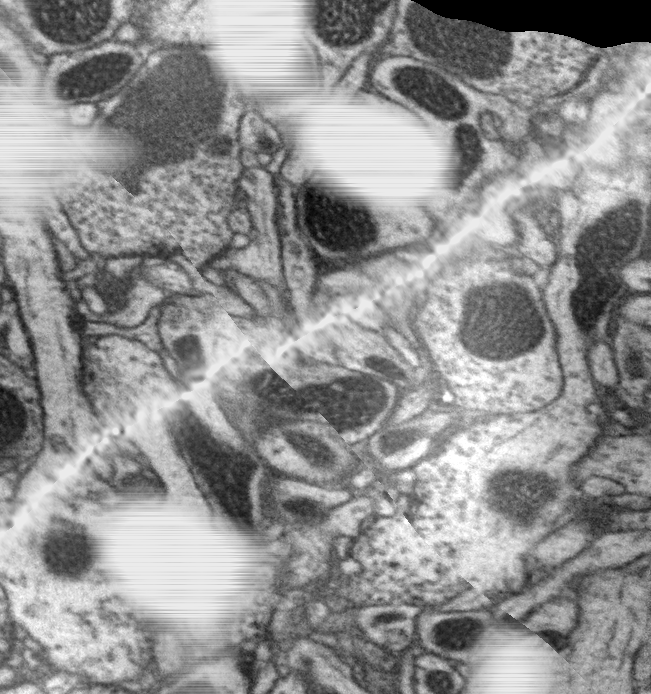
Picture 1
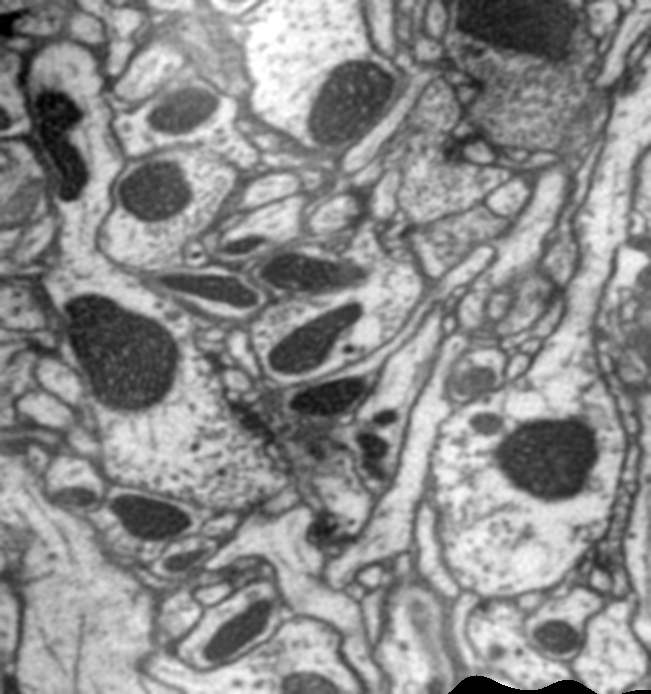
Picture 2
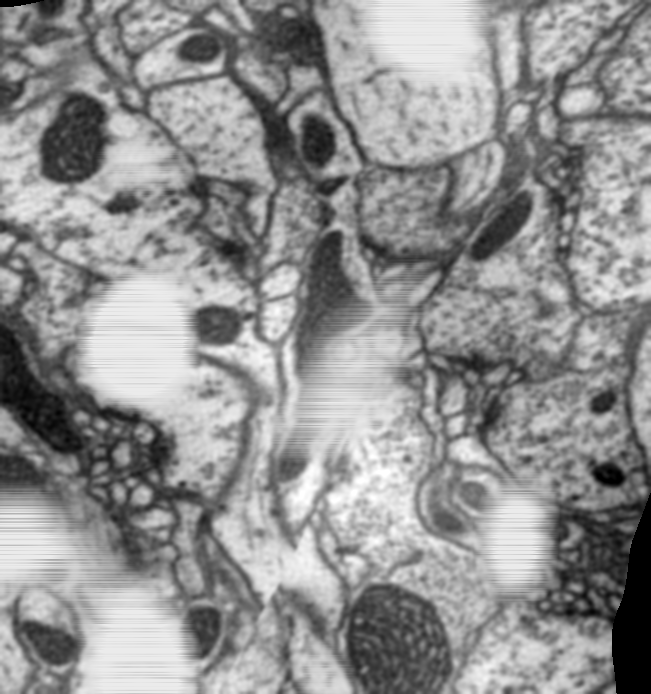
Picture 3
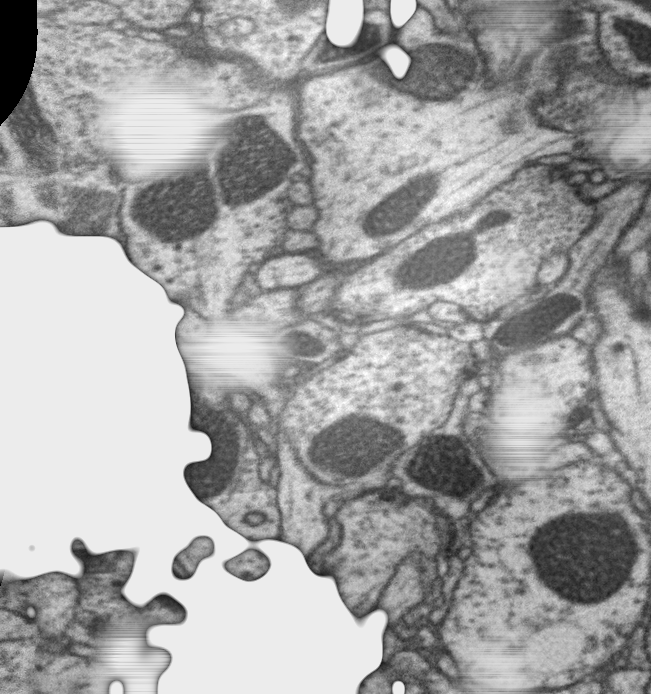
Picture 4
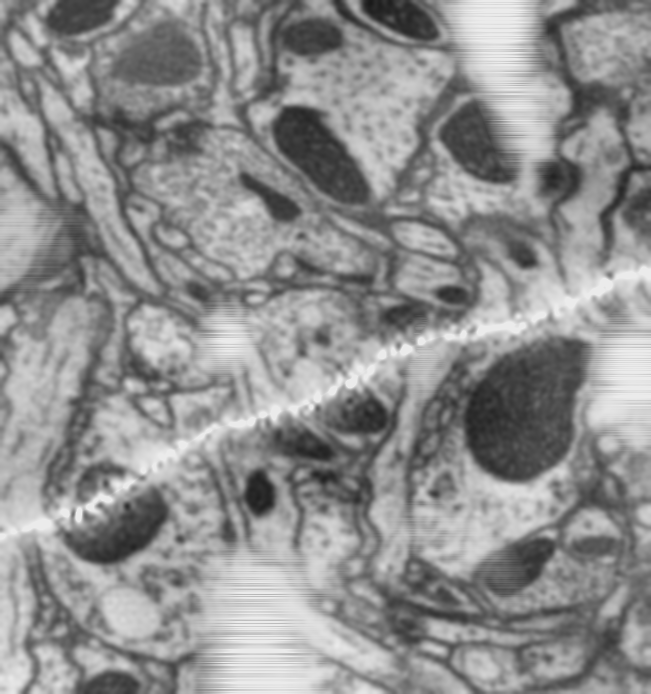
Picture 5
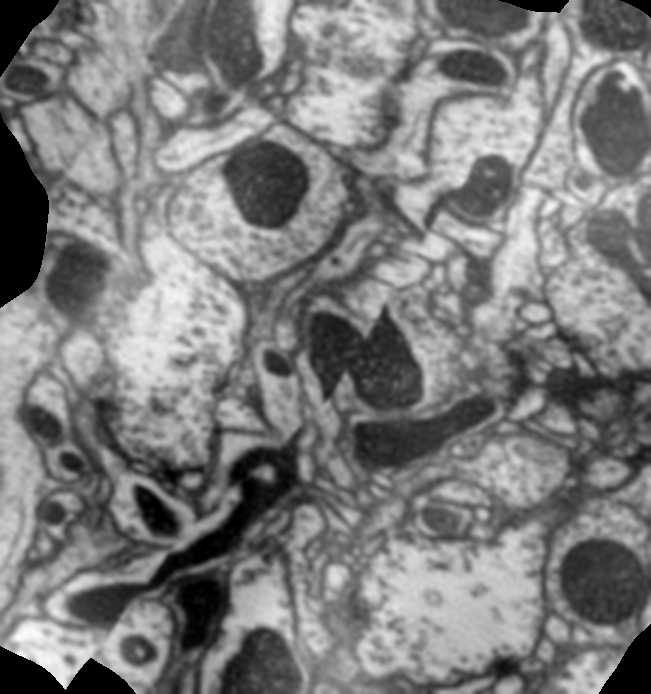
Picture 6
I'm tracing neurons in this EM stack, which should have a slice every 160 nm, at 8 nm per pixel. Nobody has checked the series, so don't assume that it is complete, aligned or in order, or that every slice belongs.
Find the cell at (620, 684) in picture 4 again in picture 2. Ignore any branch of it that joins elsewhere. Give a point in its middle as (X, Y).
(613, 659)

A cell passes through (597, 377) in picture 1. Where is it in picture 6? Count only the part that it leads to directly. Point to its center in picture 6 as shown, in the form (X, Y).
(181, 153)

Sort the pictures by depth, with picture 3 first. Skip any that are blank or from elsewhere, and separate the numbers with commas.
3, 6, 1, 2, 5, 4

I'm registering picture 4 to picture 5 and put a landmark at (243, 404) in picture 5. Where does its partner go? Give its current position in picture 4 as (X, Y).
(481, 437)

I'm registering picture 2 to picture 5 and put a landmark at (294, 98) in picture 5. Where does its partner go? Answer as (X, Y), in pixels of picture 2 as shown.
(370, 55)

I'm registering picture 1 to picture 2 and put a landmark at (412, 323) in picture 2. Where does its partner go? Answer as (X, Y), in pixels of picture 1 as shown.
(217, 427)

